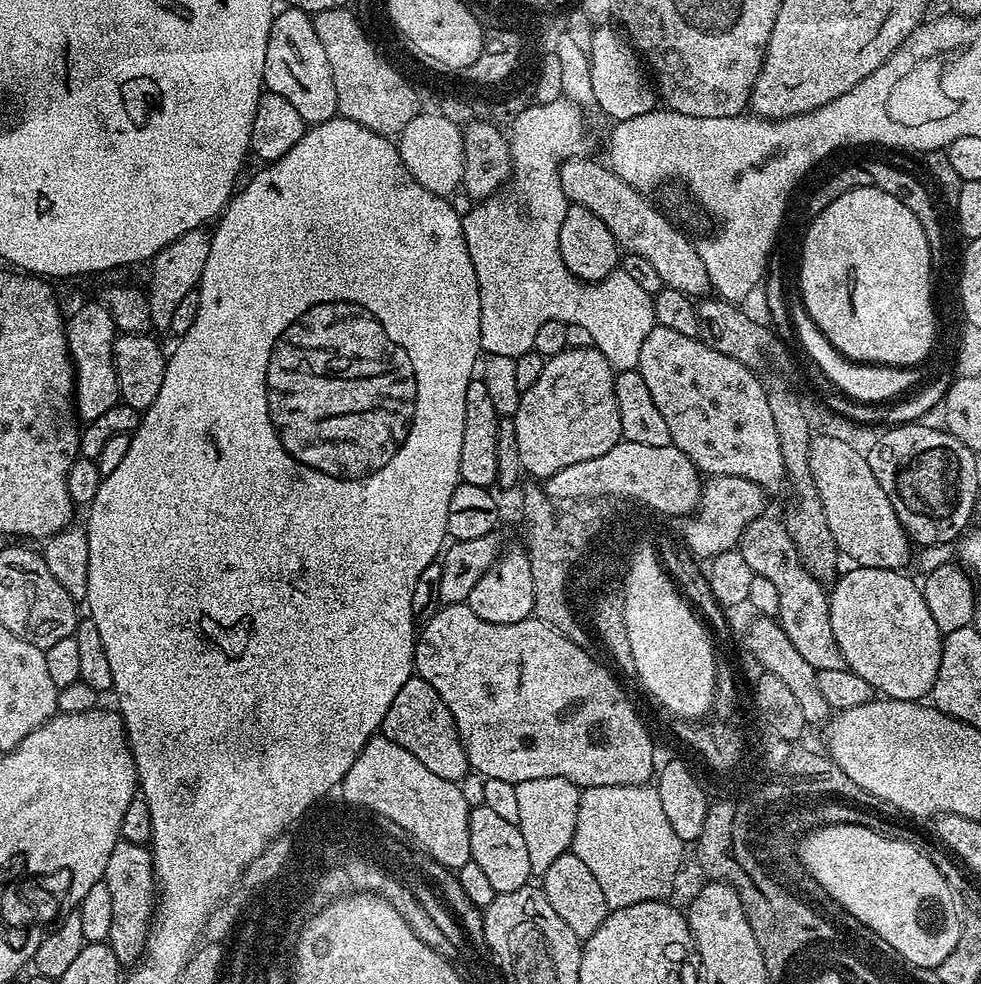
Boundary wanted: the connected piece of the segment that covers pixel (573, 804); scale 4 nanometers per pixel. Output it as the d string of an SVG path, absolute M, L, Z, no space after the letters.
M530 778L530 782L516 785L516 793L518 794L518 824L522 838L526 842L526 851L530 853L530 866L533 873L543 874L550 866L550 862L554 862L554 858L558 858L572 847L574 826L578 822L581 789L566 778Z

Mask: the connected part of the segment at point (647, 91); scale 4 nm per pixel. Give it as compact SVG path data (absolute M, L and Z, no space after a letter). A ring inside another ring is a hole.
M593 27L592 41L587 50L590 77L596 99L595 107L604 111L612 122L638 118L638 114L646 114L658 104L658 93L650 83L645 65L636 49L619 31L617 32L612 28Z

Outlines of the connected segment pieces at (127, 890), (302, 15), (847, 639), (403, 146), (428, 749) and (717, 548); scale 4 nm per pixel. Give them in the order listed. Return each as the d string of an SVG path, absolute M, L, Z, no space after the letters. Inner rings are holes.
M121 839L110 850L110 862L102 881L110 886L110 899L114 902L114 922L110 922L110 934L106 943L114 950L121 965L132 966L145 955L148 946L148 933L158 903L156 874L152 871L152 854L145 845Z
M285 7L284 12L277 11L272 18L270 38L266 42L266 66L264 67L264 86L267 91L282 94L298 114L302 114L305 125L321 124L333 120L338 115L338 94L334 90L334 74L330 74L330 62L326 50L314 31L314 22L309 13L297 8Z
M894 568L849 569L831 585L828 598L834 642L842 650L846 667L866 678L881 697L923 701L938 678L944 645L944 636L926 607L923 587Z
M428 111L416 115L400 132L396 145L407 172L431 193L446 198L463 185L465 172L463 129L443 115Z
M412 675L398 690L394 702L390 702L390 710L386 710L386 718L382 725L382 734L387 740L392 740L402 750L410 750L430 774L438 774L438 778L461 781L470 772L466 750L460 741L458 726L438 690L430 686L418 675Z
M708 476L700 489L700 500L696 511L683 521L684 538L682 544L696 558L711 558L723 552L733 551L739 545L744 527L765 515L766 493L750 478L733 476Z

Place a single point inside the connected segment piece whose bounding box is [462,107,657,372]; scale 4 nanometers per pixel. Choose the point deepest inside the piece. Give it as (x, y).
(523, 283)

